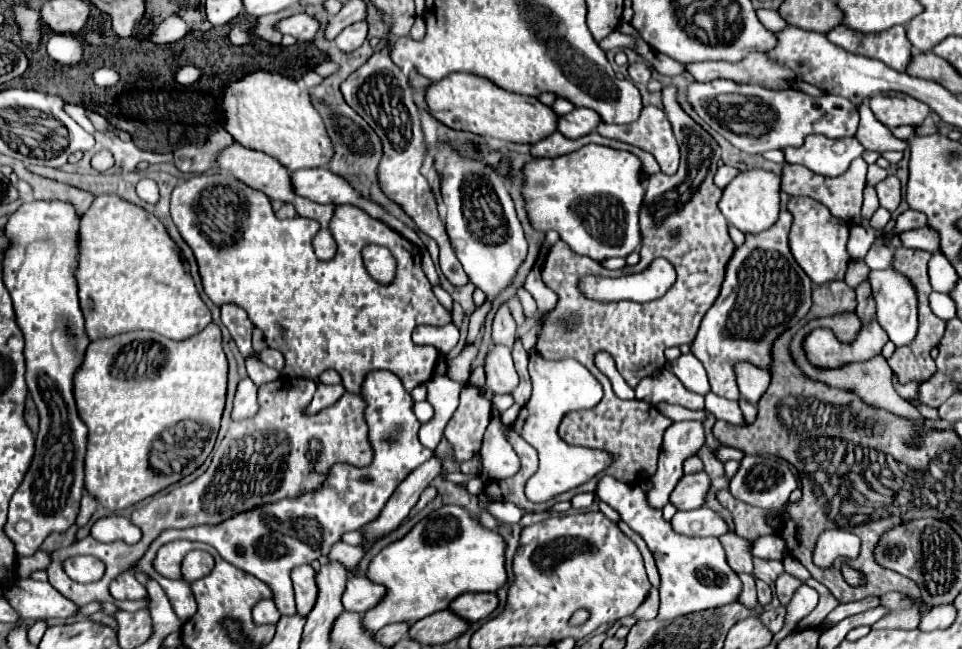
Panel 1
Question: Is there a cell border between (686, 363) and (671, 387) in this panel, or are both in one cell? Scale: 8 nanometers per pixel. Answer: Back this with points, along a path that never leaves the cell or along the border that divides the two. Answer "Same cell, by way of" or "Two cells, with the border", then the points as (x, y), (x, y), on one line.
Two cells, with the border (666, 367), (672, 372), (672, 375), (675, 375), (683, 383), (683, 386), (687, 390), (690, 390), (695, 394), (700, 394), (700, 397), (703, 398)

